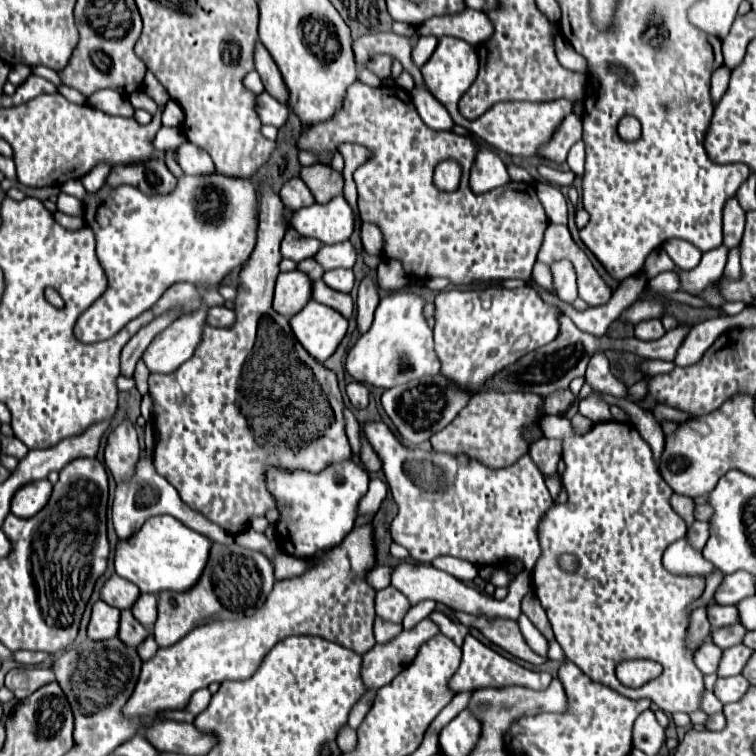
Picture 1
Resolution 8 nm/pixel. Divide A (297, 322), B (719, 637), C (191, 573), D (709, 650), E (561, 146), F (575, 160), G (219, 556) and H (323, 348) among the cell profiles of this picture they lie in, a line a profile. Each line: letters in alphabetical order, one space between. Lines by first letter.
A H
B
C
D
E
F
G

